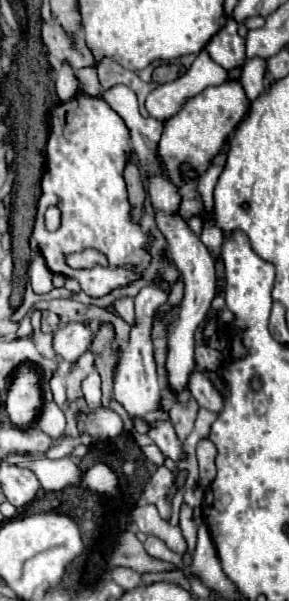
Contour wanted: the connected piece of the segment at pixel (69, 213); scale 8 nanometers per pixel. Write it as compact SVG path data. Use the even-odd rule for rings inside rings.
M76 94L70 102L66 104L58 104L52 110L50 116L50 136L48 136L48 144L46 144L46 158L48 158L48 172L42 178L42 196L38 200L38 214L36 214L36 222L34 222L34 240L38 242L38 248L46 260L46 266L50 268L50 272L68 276L68 278L76 278L82 286L82 290L88 296L102 296L108 294L112 288L124 286L130 280L134 280L142 268L148 266L150 256L144 250L146 244L146 234L140 228L140 224L132 224L128 218L130 212L130 204L128 204L128 196L126 196L126 184L124 184L124 168L128 157L134 155L134 151L130 148L130 133L125 126L122 118L102 100L102 98L92 98L86 94ZM48 206L58 206L62 212L62 224L56 232L48 232L44 228L44 212ZM86 248L94 248L98 252L102 252L108 258L108 266L110 268L102 268L102 266L94 266L94 268L82 268L82 270L74 270L66 264L66 256L72 252L82 252ZM124 266L136 266L136 270L124 268Z

